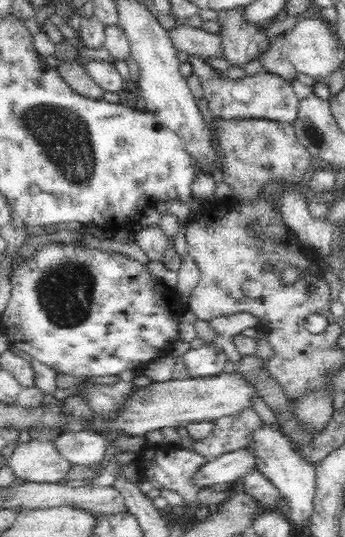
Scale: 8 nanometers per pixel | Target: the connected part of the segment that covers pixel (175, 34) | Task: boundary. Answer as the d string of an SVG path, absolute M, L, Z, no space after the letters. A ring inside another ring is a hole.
M187 23L173 25L166 33L176 51L183 50L190 56L205 60L220 56L221 41L218 33L209 33Z

